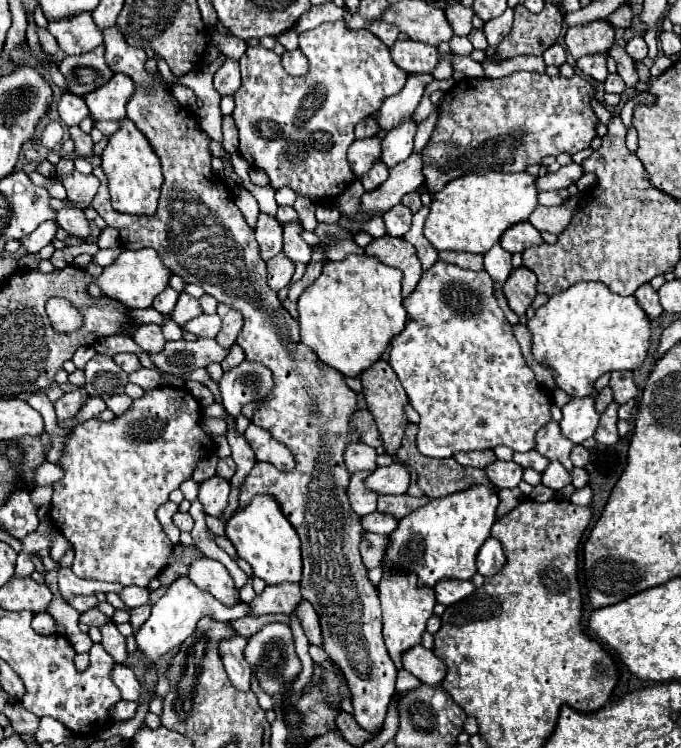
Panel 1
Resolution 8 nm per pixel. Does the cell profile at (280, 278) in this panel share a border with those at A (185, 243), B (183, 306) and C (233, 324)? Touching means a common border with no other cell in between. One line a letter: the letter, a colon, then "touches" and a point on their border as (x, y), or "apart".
A: touches (267, 281)
B: apart
C: apart

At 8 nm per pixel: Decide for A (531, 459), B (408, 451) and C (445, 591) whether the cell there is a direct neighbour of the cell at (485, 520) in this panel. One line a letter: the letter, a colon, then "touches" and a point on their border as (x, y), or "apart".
A: apart
B: touches (460, 490)
C: touches (450, 578)

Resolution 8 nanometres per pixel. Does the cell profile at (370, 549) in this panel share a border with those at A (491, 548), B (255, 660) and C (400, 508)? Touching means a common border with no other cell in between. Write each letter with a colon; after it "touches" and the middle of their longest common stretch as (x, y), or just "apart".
A: apart
B: apart
C: apart

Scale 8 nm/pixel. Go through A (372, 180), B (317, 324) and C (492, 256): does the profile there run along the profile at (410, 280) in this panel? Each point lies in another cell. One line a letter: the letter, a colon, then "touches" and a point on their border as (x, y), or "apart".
A: apart
B: touches (388, 265)
C: apart

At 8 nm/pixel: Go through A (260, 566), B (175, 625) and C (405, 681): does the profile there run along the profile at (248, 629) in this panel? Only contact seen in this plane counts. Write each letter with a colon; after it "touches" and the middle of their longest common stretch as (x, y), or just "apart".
A: apart
B: touches (241, 617)
C: apart

